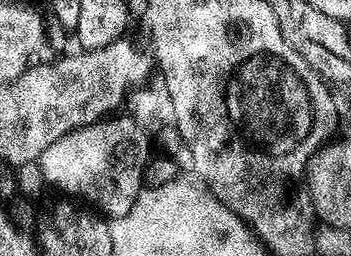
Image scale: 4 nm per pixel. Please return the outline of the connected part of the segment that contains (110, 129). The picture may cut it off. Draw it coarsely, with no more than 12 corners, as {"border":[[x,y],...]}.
{"border":[[124,115],[58,137],[48,186],[114,219],[137,204],[153,141]]}

